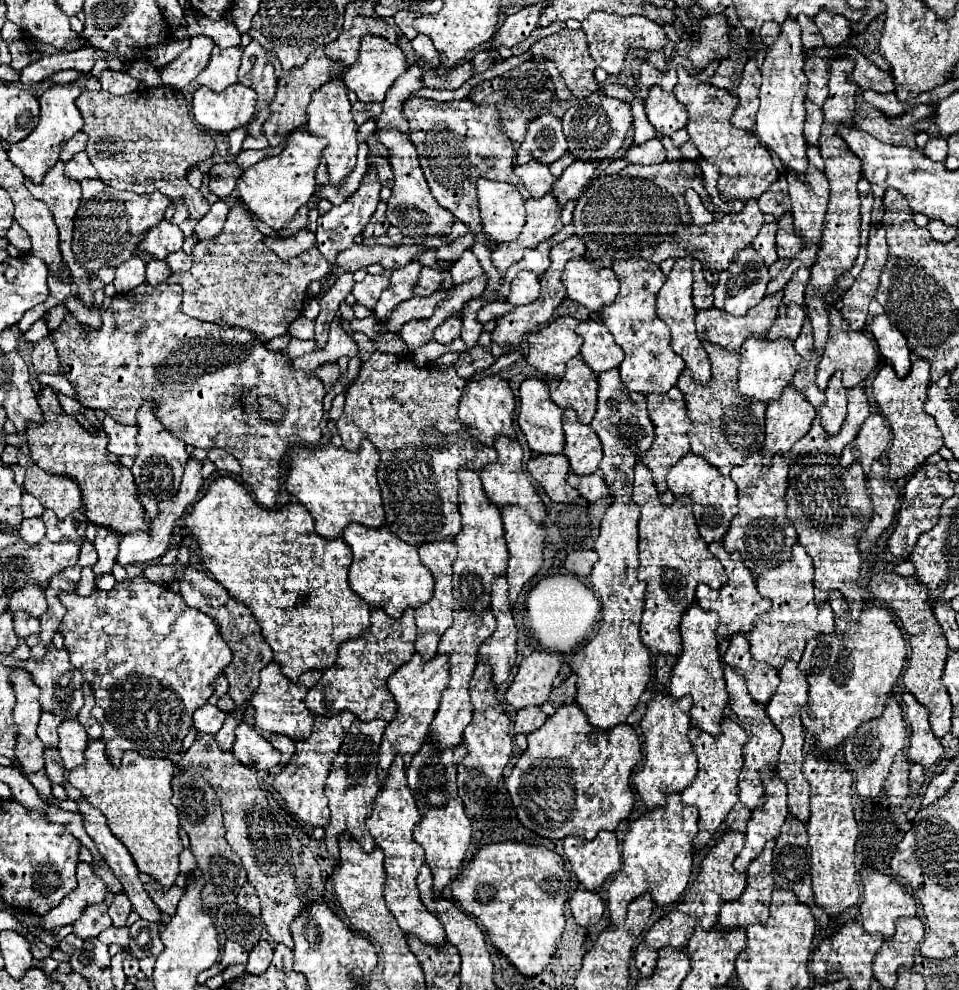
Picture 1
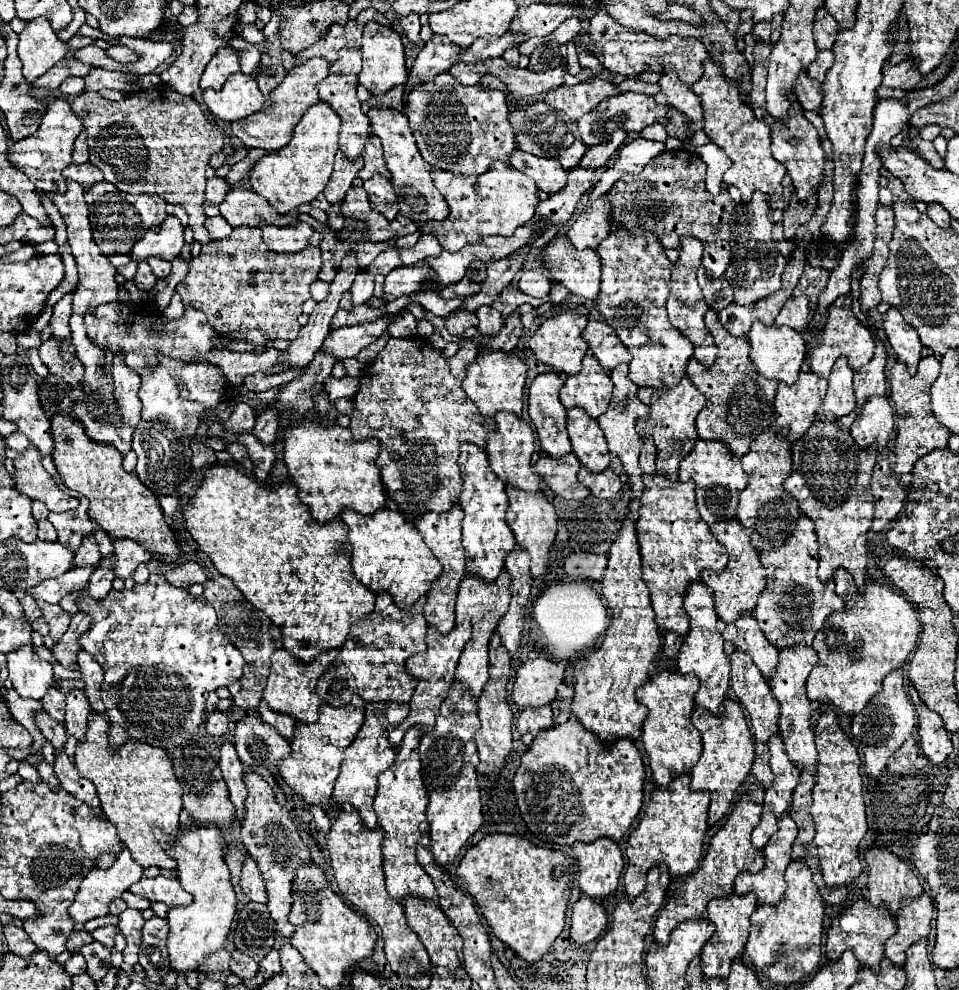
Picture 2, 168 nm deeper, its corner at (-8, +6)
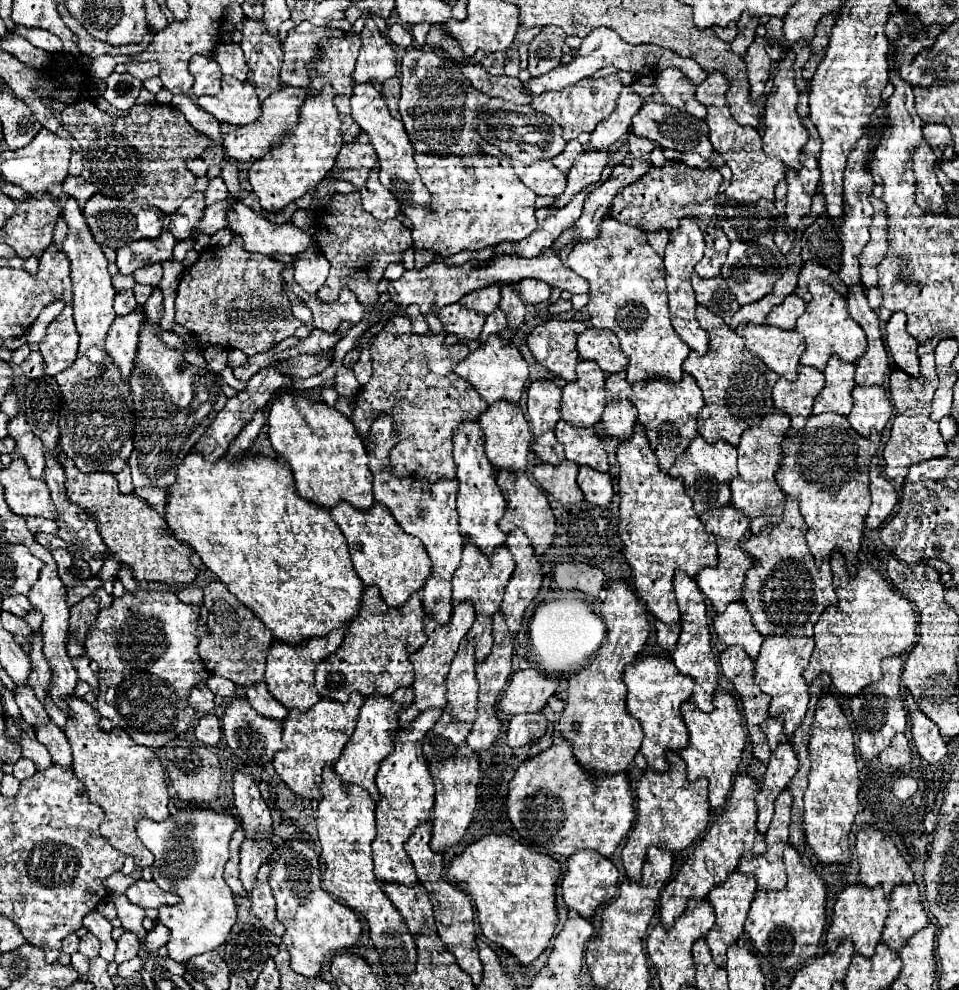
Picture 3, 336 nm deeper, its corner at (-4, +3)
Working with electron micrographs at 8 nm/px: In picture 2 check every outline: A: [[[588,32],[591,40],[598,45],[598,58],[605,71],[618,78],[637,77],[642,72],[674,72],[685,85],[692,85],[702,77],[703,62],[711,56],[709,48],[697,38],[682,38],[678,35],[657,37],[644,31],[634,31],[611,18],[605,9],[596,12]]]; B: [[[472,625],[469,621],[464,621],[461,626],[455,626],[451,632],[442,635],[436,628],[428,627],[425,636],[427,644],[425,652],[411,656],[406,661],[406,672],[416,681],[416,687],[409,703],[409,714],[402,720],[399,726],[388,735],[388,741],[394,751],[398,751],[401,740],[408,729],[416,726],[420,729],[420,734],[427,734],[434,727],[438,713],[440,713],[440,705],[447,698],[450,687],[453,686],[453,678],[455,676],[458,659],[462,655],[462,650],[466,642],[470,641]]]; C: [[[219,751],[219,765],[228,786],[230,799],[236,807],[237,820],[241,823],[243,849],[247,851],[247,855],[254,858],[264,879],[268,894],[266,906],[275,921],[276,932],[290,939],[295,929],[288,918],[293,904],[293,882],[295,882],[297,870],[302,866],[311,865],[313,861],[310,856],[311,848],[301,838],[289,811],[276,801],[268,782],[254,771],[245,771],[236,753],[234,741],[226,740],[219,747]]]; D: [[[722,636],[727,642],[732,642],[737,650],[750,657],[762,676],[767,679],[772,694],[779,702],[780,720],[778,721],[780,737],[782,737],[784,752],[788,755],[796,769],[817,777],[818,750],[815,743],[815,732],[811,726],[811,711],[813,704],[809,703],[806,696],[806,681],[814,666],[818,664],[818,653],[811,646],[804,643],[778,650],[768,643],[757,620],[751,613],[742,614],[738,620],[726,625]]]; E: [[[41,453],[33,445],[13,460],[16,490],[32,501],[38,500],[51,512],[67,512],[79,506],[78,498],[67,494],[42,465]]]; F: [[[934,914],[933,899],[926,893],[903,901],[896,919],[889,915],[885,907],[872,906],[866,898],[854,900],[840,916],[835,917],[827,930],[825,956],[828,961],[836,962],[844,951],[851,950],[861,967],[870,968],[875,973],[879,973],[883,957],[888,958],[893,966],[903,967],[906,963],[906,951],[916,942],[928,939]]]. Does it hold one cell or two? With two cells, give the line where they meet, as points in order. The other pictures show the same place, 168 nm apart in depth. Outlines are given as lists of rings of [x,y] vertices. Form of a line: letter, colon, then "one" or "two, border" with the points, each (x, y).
A: one
B: one
C: two, border (245, 771), (242, 780), (246, 795), (243, 800), (244, 812), (240, 821)
D: two, border (779, 650), (775, 671), (767, 679)
E: one
F: two, border (895, 919), (896, 929), (884, 942), (883, 953), (885, 956)

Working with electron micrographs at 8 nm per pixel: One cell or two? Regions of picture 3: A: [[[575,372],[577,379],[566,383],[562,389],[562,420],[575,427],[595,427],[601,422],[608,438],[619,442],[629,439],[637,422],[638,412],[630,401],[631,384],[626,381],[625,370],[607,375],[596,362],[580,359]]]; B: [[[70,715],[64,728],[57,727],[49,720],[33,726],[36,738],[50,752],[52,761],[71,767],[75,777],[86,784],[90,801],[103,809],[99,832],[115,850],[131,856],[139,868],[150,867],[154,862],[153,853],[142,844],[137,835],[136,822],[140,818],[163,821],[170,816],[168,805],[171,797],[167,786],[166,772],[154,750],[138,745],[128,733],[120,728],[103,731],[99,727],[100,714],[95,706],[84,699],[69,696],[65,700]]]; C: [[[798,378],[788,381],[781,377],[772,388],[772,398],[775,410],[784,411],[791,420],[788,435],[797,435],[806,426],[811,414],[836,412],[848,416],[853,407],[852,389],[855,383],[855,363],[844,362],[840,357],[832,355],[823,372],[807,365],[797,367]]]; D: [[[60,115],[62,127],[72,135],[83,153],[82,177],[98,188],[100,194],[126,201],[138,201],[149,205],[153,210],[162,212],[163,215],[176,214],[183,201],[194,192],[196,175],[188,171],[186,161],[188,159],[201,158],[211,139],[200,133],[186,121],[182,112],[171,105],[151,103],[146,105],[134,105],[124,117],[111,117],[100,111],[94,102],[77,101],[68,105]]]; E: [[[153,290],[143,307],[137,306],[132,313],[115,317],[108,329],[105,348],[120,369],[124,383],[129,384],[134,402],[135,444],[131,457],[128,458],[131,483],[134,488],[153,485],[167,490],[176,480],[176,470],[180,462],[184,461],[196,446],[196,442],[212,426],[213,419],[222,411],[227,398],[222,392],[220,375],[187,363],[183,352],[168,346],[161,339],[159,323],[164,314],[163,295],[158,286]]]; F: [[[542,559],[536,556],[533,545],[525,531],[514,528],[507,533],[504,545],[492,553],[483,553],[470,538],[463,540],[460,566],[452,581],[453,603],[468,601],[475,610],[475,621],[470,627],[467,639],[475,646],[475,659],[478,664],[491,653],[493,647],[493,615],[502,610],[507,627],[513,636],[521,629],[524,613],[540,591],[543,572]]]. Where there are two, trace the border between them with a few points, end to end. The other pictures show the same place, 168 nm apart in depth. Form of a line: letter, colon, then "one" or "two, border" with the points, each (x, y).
A: two, border (608, 375), (604, 382), (605, 404), (601, 412), (601, 421)
B: two, border (63, 728), (64, 736), (70, 747), (71, 766)
C: two, border (823, 372), (824, 385), (813, 400), (813, 413)
D: one
E: two, border (143, 307), (143, 325), (138, 333), (135, 358), (128, 379), (129, 383)
F: two, border (506, 544), (514, 559), (514, 568), (503, 588), (500, 603), (501, 609)

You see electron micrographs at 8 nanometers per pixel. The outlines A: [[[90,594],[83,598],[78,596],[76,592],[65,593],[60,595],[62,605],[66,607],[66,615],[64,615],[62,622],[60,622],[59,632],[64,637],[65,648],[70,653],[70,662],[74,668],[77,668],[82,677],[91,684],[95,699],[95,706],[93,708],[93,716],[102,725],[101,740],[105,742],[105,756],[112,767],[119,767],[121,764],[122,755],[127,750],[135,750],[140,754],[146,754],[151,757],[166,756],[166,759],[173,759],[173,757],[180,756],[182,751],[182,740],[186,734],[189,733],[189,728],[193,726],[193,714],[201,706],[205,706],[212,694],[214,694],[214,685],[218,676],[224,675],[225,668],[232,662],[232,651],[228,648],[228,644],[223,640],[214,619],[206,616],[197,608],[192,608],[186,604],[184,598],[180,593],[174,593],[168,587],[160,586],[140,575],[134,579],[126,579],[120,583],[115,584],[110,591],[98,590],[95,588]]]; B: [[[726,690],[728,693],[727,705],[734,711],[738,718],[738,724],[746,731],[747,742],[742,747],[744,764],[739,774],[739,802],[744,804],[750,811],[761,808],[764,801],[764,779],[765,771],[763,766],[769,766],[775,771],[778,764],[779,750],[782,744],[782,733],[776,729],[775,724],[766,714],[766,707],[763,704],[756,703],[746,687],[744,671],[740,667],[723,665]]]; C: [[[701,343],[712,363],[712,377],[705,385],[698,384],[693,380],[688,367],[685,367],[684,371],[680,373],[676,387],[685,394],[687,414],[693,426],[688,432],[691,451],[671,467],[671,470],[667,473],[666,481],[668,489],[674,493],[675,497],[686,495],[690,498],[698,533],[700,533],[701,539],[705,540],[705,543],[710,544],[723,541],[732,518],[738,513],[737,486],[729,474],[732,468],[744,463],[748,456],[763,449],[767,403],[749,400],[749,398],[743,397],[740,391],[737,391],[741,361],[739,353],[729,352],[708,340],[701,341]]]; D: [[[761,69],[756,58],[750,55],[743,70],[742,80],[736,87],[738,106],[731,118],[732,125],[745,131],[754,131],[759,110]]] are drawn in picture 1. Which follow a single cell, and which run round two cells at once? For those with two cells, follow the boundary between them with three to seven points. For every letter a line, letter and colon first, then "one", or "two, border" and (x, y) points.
A: one
B: one
C: two, border (691, 452), (701, 455), (722, 473), (728, 475)
D: one

